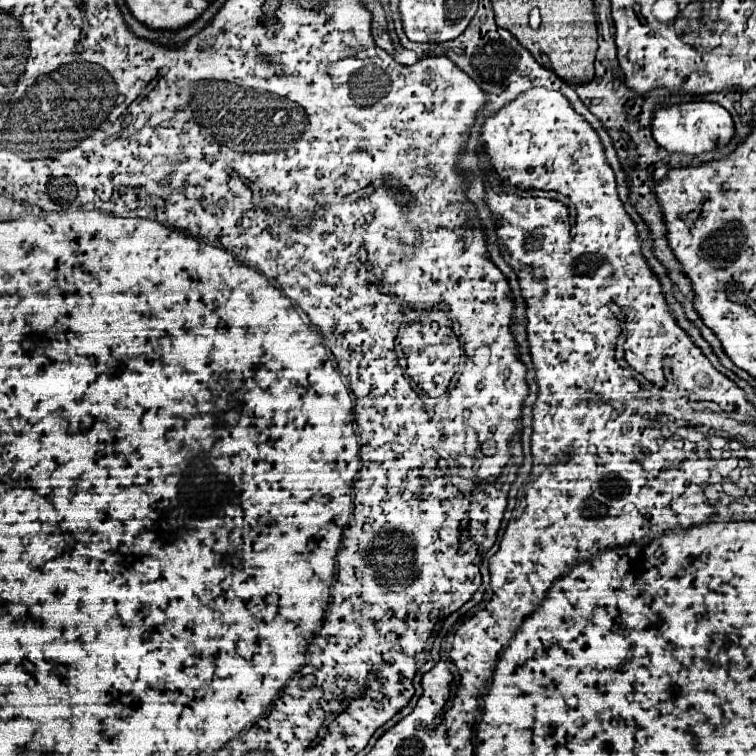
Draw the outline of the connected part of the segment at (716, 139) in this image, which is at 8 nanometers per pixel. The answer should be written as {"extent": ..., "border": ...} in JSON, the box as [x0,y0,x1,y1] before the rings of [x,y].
{"extent":[652,101,734,155],"border":[[[688,101],[672,107],[660,107],[652,115],[652,137],[656,143],[670,153],[688,153],[700,155],[726,147],[734,135],[734,123],[730,113],[710,101]]]}

